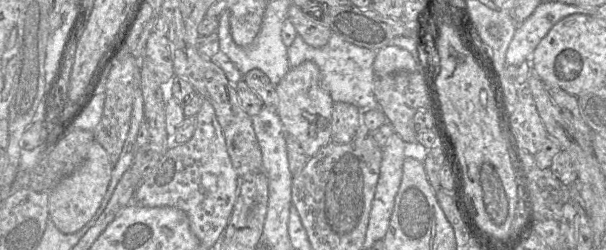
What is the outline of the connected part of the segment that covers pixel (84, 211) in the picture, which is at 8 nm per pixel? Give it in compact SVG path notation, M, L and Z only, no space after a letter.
M94 141L82 166L65 177L49 193L49 216L60 232L76 233L93 218L107 192L113 167L106 150L97 141Z

